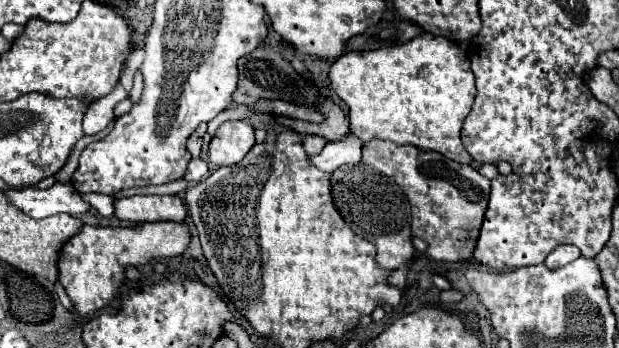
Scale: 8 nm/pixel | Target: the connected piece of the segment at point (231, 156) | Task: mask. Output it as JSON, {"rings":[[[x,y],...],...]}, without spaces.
{"rings":[[[236,120],[236,122],[224,122],[212,142],[210,142],[210,160],[216,166],[232,166],[240,162],[250,148],[254,146],[254,128],[248,120]]]}

